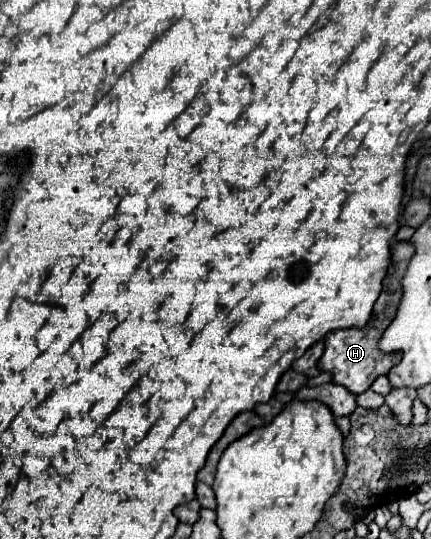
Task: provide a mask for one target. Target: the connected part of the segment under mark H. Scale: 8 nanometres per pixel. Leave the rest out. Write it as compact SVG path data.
M395 242L391 248L391 264L387 268L387 276L383 280L383 292L377 298L375 306L373 306L373 314L369 318L369 322L359 328L359 330L335 330L329 332L325 336L325 352L319 360L319 370L323 372L331 372L331 382L345 386L351 394L361 394L365 392L373 380L381 374L387 374L395 364L399 364L401 356L399 354L385 354L377 348L379 338L383 336L383 330L391 324L395 312L397 312L397 304L401 300L401 278L405 274L405 268L413 256L413 244L411 242Z

